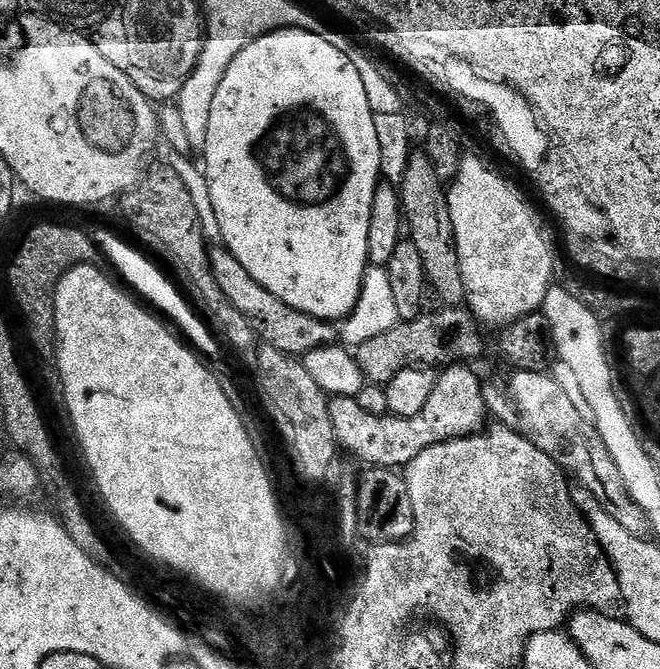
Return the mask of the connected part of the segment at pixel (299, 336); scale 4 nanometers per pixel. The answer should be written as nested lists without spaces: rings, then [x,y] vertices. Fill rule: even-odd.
[[[223,246],[213,247],[210,252],[214,278],[218,278],[218,286],[222,286],[222,294],[247,320],[252,324],[252,331],[256,333],[261,341],[265,340],[271,351],[280,352],[283,356],[293,358],[307,357],[309,352],[316,352],[320,348],[335,345],[338,340],[336,332],[327,320],[319,320],[310,314],[302,314],[302,310],[294,310],[294,306],[286,306],[274,294],[270,294],[246,270],[242,270],[242,262],[230,254],[230,250]]]

